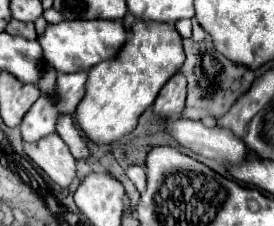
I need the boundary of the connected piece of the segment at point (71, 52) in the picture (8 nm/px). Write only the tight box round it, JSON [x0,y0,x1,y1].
[38,20,126,72]

